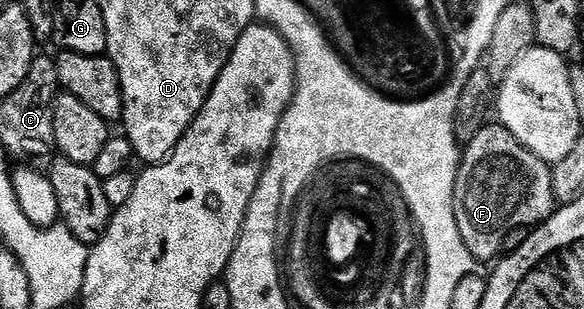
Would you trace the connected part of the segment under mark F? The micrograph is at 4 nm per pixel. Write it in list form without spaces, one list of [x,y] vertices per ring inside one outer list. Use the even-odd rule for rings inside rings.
[[[484,125],[462,150],[455,184],[457,231],[480,263],[494,262],[500,256],[505,235],[518,228],[542,225],[556,208],[551,166],[537,159],[503,125]]]

